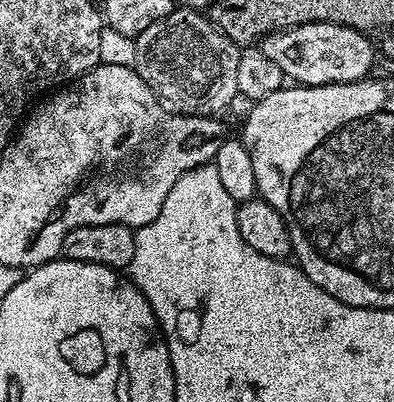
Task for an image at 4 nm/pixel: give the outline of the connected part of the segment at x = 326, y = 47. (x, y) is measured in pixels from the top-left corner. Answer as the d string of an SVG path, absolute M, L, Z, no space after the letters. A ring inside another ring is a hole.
M306 23L305 25L299 25L298 27L294 27L293 29L283 29L282 31L278 31L277 33L271 33L270 36L264 38L263 41L259 42L258 52L262 55L266 55L266 59L271 59L274 63L278 63L278 67L282 67L282 71L284 72L285 78L289 82L299 83L302 85L349 85L350 83L354 83L355 81L363 81L365 78L369 76L373 72L372 69L372 49L374 53L374 45L372 45L367 36L365 34L360 33L357 29L351 29L350 27L346 27L345 25L335 25L334 23Z

